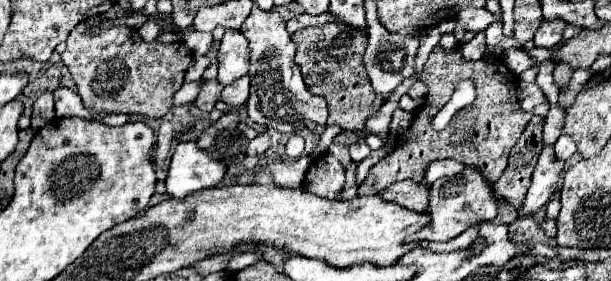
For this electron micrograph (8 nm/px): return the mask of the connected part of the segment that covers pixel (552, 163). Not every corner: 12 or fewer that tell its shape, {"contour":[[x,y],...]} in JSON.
{"contour":[[544,146],[526,194],[524,214],[550,200],[564,162]]}

